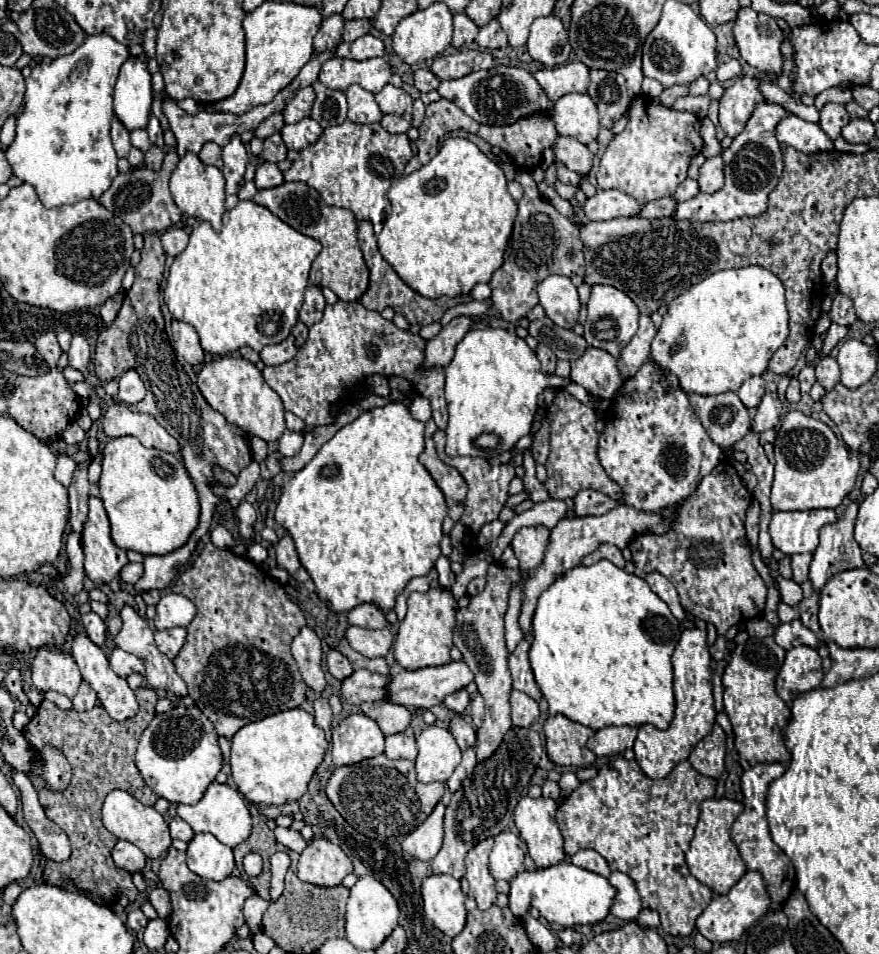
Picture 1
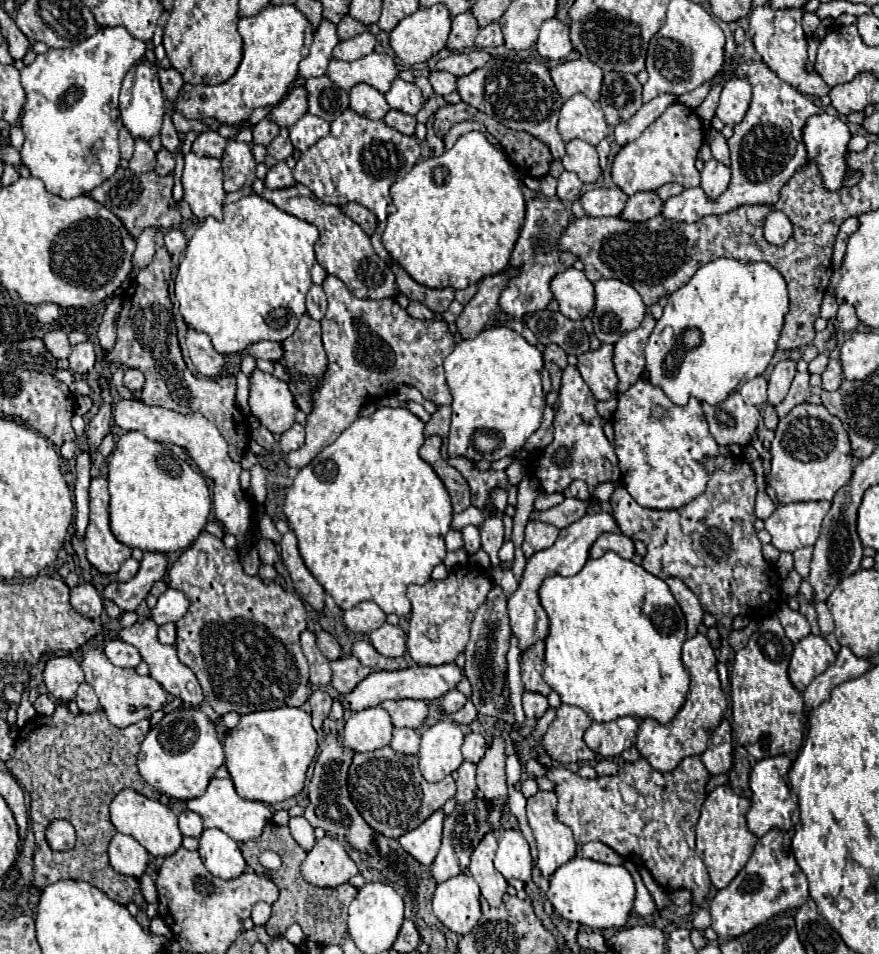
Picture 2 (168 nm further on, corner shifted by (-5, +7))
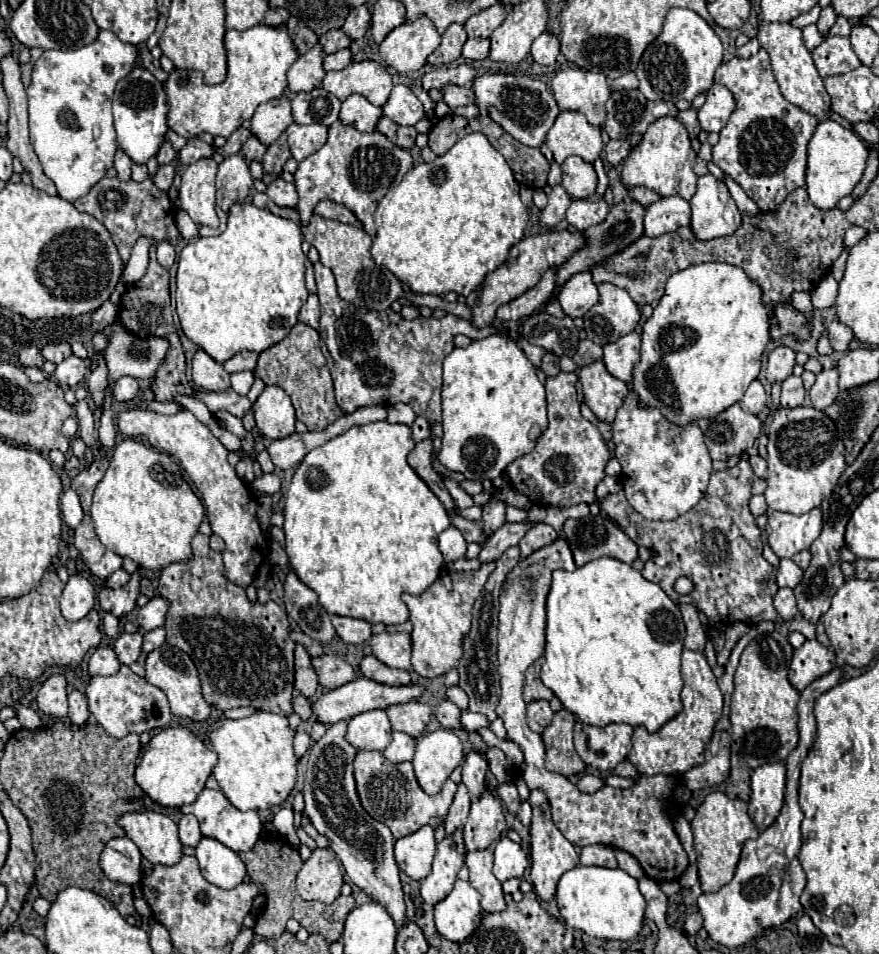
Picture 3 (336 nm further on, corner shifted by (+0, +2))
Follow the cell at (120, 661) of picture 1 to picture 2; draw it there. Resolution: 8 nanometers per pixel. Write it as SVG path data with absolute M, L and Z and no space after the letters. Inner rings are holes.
M112 640L112 642L108 642L104 646L104 652L106 652L108 660L114 666L120 666L120 668L136 668L142 662L140 652L132 644L126 644L124 640Z

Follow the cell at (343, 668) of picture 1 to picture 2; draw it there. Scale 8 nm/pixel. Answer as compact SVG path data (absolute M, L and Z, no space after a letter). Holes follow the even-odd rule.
M318 632L316 634L316 642L318 642L318 648L320 648L320 652L328 658L328 660L338 660L338 658L342 658L344 656L344 652L342 652L342 648L340 648L340 644L336 642L336 638L332 636L332 634L328 634L328 632Z

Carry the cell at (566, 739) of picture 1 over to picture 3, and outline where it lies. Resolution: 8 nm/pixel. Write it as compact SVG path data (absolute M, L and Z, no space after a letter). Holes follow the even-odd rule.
M561 709L555 713L551 725L543 731L543 743L547 751L545 765L549 771L563 777L579 775L585 771L585 765L573 747L573 725L575 715L567 709Z

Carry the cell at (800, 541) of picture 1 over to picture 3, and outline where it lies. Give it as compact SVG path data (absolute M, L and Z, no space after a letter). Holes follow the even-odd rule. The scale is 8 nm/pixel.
M811 509L805 515L769 511L765 535L777 557L791 559L795 553L811 547L811 543L819 537L821 527L823 521L819 509Z

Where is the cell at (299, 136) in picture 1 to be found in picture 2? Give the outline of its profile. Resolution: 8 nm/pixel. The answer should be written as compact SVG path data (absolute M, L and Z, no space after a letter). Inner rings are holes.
M306 112L296 124L290 126L290 140L296 150L304 152L312 144L316 144L320 138L328 136L328 132L330 132L330 124L326 120Z

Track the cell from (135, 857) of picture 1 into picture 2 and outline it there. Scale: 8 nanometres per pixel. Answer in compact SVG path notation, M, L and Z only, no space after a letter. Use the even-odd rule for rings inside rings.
M116 834L108 848L110 864L116 872L140 878L148 866L148 852L134 838L126 834Z

